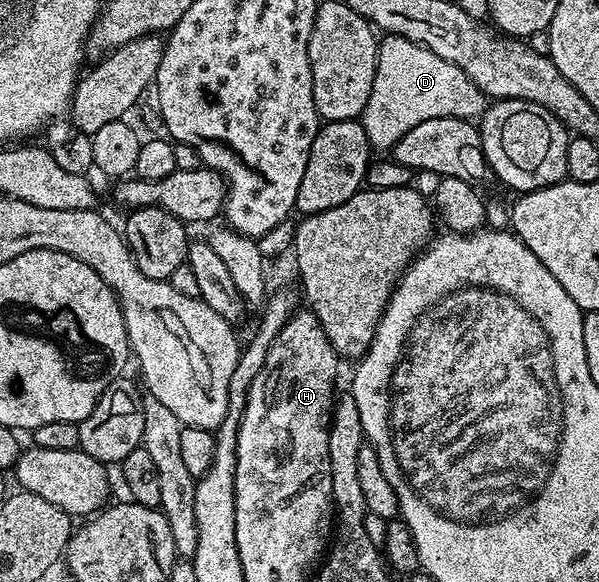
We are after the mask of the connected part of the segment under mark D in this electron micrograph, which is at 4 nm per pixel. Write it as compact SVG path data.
M394 37L389 42L390 71L383 70L380 75L382 99L372 97L360 116L371 148L389 152L408 129L416 129L420 121L432 121L432 117L474 121L486 110L488 96L452 61L444 61L432 49L407 39Z

